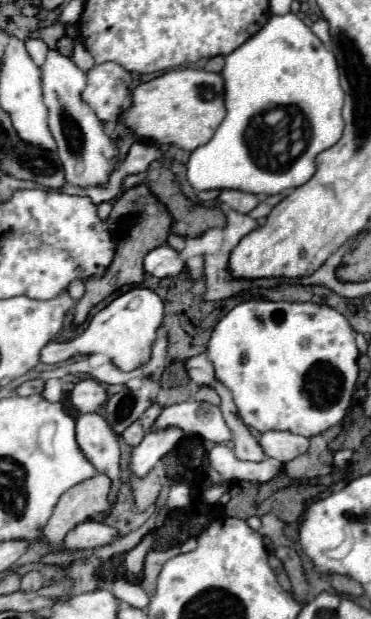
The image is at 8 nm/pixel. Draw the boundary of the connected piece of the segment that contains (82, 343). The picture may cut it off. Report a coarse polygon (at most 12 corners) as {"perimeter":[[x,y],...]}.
{"perimeter":[[132,288],[76,340],[48,342],[40,362],[108,354],[120,370],[148,360],[162,300]]}

